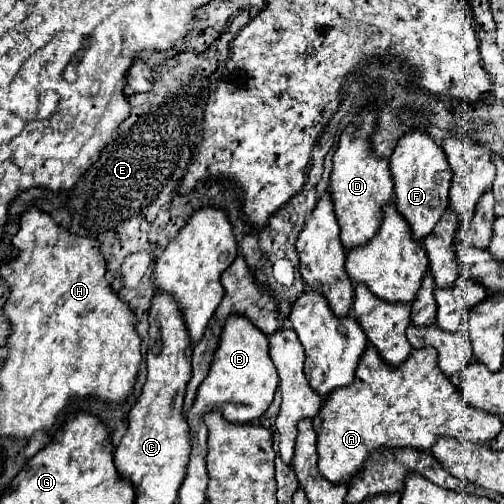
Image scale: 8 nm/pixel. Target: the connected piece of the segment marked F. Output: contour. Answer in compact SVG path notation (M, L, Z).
M411 131L403 135L389 157L389 167L395 183L395 207L403 215L403 219L411 227L411 235L415 241L423 241L441 215L449 207L449 183L451 183L451 167L445 159L445 153L435 141L423 131Z

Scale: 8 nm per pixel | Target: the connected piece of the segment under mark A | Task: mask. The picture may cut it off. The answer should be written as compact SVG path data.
M367 347L359 359L355 381L349 387L335 389L323 403L319 415L313 419L313 427L317 433L317 453L319 453L319 473L331 483L345 483L353 475L359 475L365 469L369 455L377 449L415 449L427 451L437 443L439 437L461 437L475 445L485 445L501 431L501 423L495 415L485 411L475 411L467 407L461 393L455 391L451 381L437 367L437 353L433 349L417 349L409 355L405 363L399 367L389 367L381 363L375 347Z

